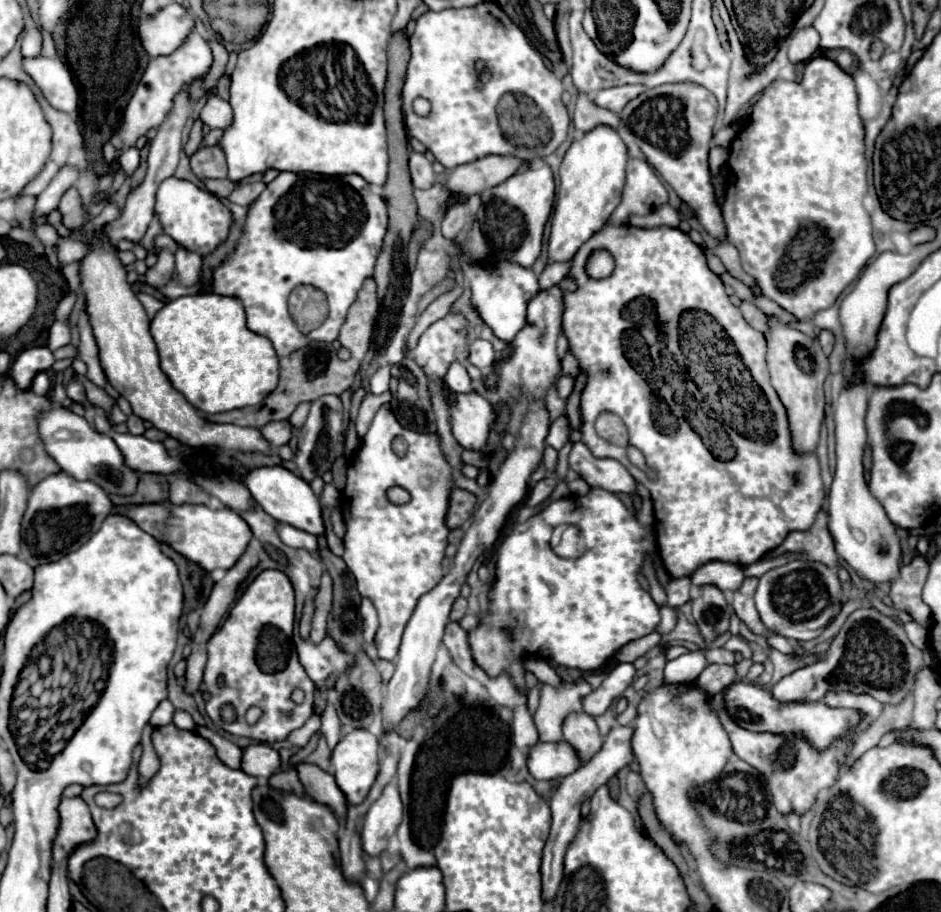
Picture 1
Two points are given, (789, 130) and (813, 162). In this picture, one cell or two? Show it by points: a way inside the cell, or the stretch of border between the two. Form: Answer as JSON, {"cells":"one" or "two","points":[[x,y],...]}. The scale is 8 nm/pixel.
{"cells":"one","points":[[820,159]]}

